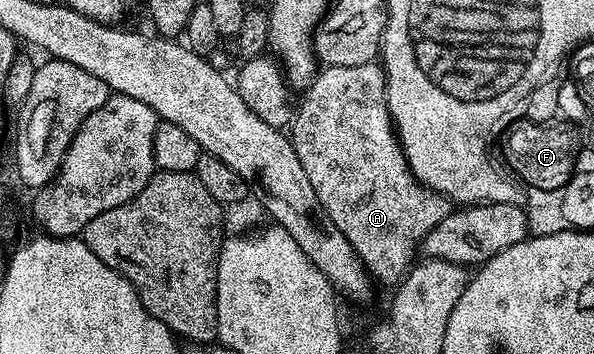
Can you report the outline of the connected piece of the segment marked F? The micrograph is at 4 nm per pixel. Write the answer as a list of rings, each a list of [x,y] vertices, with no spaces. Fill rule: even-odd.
[[[525,117],[512,122],[502,131],[503,139],[508,142],[502,158],[512,166],[513,173],[529,188],[556,190],[559,186],[566,186],[576,165],[578,146],[575,137],[560,127],[554,127],[551,122],[533,123]]]

